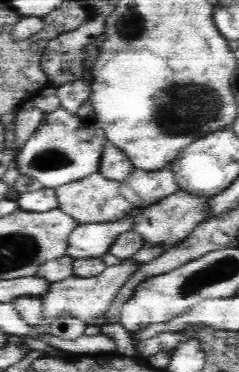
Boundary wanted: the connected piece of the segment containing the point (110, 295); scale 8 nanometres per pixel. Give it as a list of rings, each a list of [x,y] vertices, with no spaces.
[[[121,258],[119,264],[107,266],[100,274],[90,275],[89,277],[81,277],[77,275],[69,276],[61,281],[55,281],[53,292],[43,297],[45,307],[47,307],[47,315],[49,321],[55,319],[64,309],[71,311],[73,315],[77,315],[79,319],[94,319],[96,317],[103,317],[105,312],[109,310],[109,306],[115,302],[121,288],[135,276],[141,272],[141,267],[147,266],[142,259],[134,258]]]

